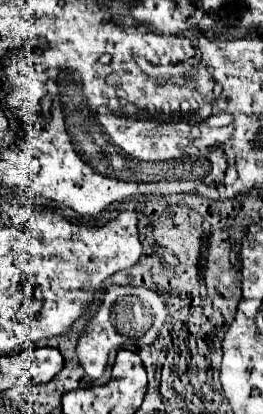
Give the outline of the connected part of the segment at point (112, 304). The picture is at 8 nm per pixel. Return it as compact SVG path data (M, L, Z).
M107 286L101 306L87 320L87 326L77 340L79 364L91 378L101 378L111 350L121 350L131 346L139 348L155 342L157 332L165 320L167 320L165 298L159 296L157 292L135 286Z

